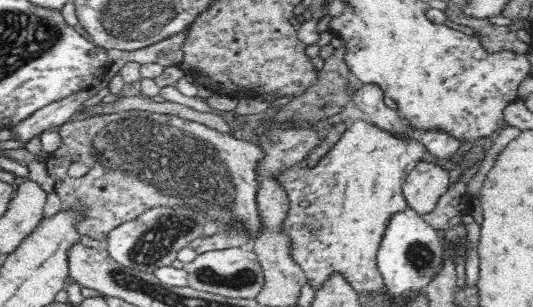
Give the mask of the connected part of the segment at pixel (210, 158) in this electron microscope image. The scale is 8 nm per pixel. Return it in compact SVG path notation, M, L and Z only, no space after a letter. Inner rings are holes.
M143 110L122 111L104 116L85 118L83 120L74 121L73 123L67 122L65 125L58 127L56 132L62 137L62 146L60 149L47 156L47 160L45 161L47 172L48 175L54 179L54 191L58 194L63 209L70 212L73 208L74 210L82 208L84 217L81 217L78 220L78 223L76 223L76 229L80 235L88 235L88 237L93 237L94 239L104 242L108 232L111 232L115 227L122 225L125 221L132 221L132 219L140 217L140 215L143 215L146 211L153 208L178 208L179 206L194 208L194 210L204 212L204 216L208 220L213 219L214 221L217 221L219 227L226 227L226 225L230 225L232 221L239 221L241 225L245 226L245 231L249 233L250 239L256 237L263 228L257 205L259 181L258 174L256 174L256 167L258 167L260 159L264 159L264 150L256 143L248 142L246 138L238 140L230 135L219 133L196 121L184 120L183 118L169 114L149 113ZM78 161L87 165L89 171L83 177L74 178L68 175L68 167L70 167L72 163L78 163Z

